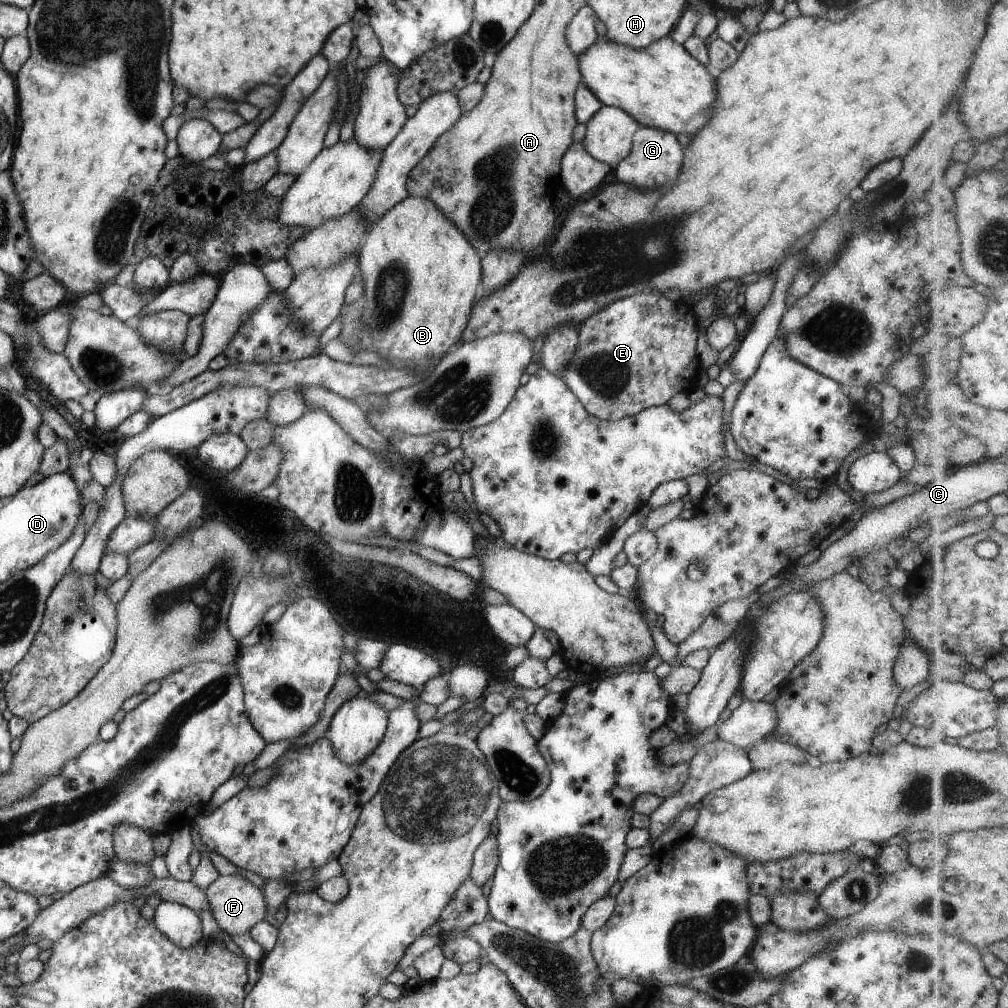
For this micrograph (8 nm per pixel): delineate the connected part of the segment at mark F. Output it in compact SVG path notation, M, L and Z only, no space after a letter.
M239 875L217 876L205 889L205 895L217 926L227 935L243 934L250 930L255 922L266 918L266 906L262 892Z

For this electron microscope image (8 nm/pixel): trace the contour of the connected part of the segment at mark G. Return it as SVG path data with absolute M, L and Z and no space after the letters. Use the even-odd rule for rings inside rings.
M640 126L633 133L629 154L614 166L615 178L635 188L657 188L659 184L671 182L679 174L681 154L681 146L671 132Z

